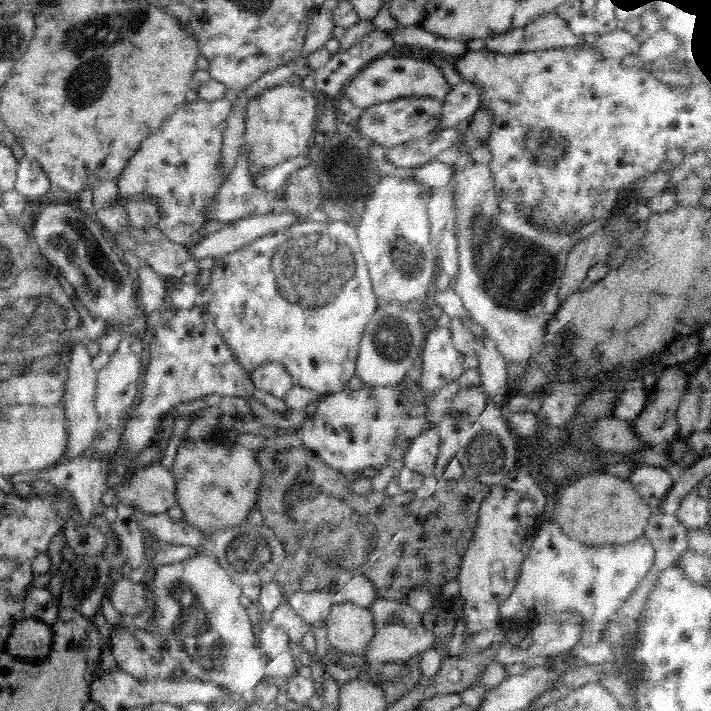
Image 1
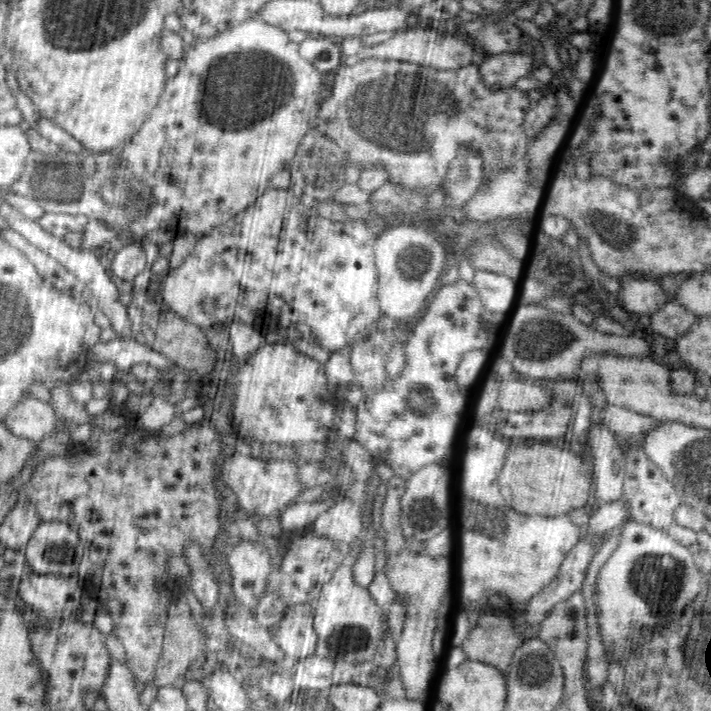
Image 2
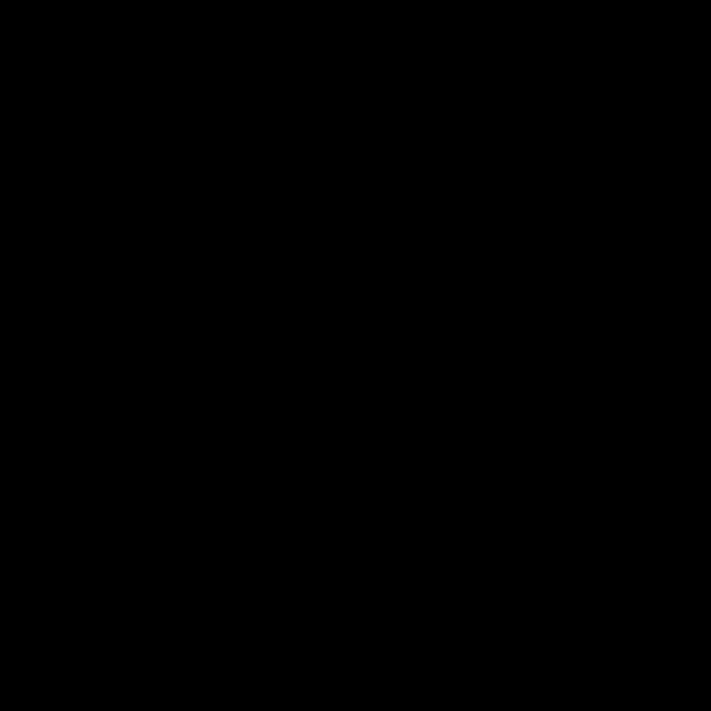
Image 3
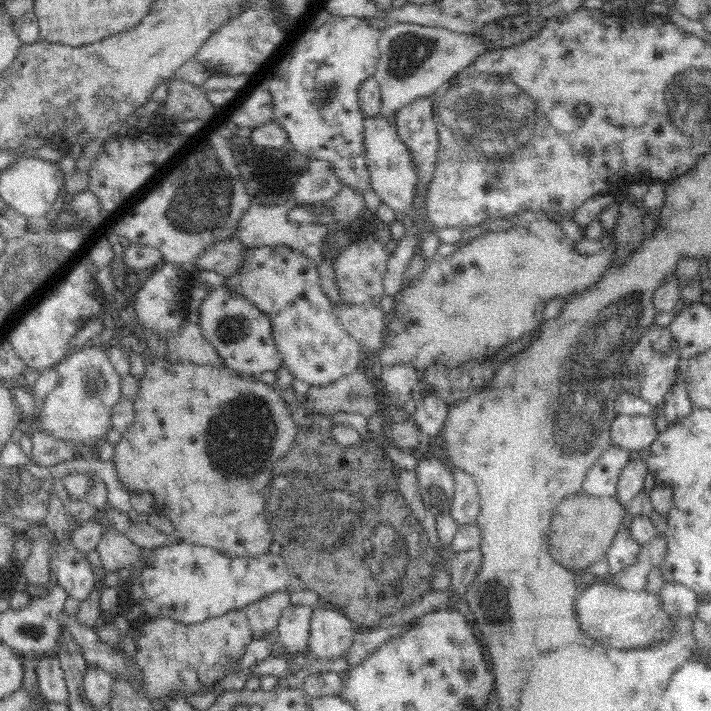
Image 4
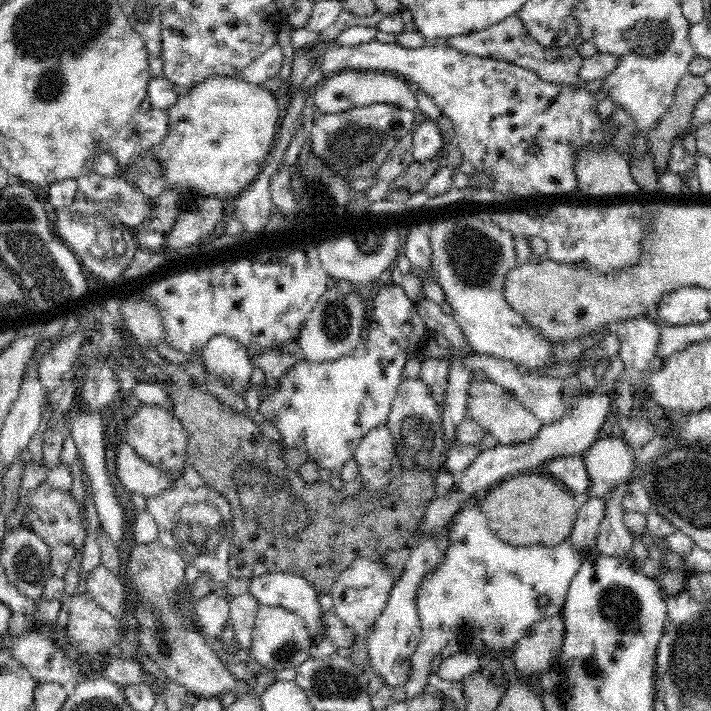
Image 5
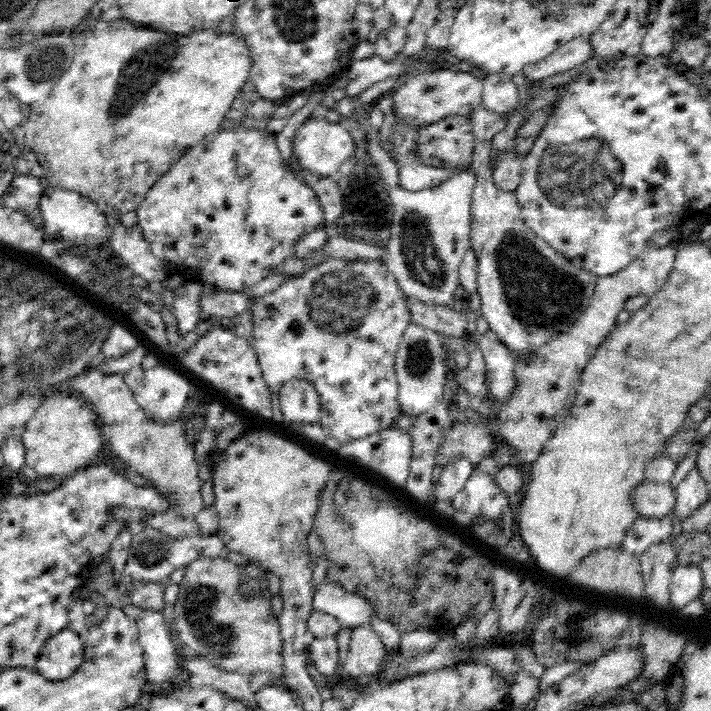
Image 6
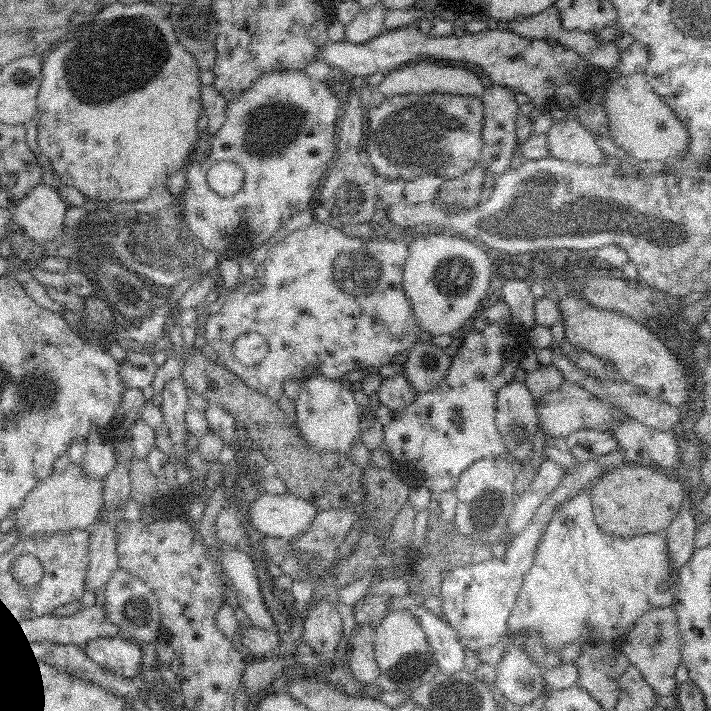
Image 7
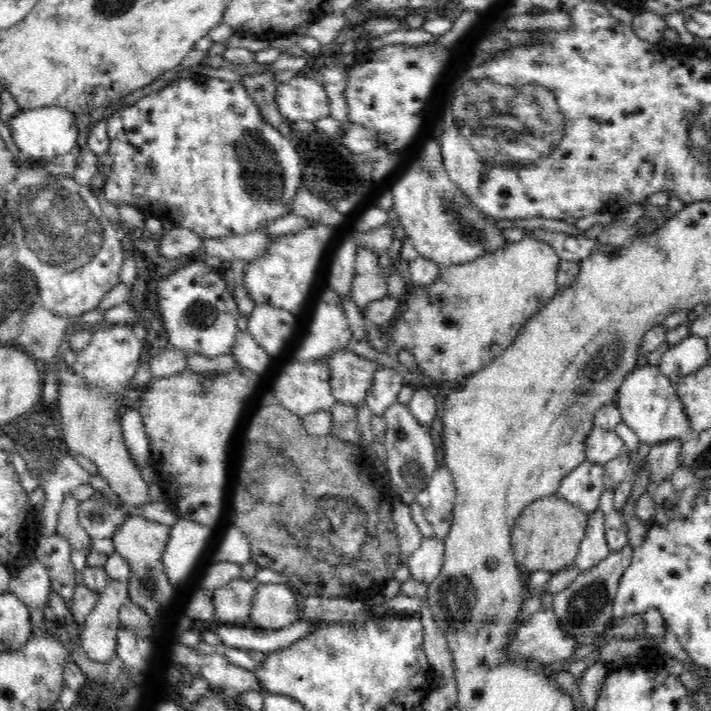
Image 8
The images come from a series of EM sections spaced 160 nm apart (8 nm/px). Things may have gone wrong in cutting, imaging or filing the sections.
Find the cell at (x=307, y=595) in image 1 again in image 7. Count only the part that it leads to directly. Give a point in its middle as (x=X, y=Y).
(x=442, y=638)

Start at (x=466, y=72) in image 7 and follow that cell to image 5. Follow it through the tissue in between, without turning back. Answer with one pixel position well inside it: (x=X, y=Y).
(x=338, y=93)

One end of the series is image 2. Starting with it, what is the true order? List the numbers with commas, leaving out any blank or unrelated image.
2, 7, 5, 1, 6, 8, 4

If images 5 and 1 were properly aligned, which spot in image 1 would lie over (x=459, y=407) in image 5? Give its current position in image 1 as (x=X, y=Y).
(x=525, y=394)

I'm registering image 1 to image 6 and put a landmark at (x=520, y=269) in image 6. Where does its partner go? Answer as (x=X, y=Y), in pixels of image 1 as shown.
(x=490, y=251)

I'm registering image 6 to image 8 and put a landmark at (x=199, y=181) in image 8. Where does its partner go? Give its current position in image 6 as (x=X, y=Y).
(x=234, y=253)

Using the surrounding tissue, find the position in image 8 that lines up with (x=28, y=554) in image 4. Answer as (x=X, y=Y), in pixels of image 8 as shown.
(x=36, y=527)

